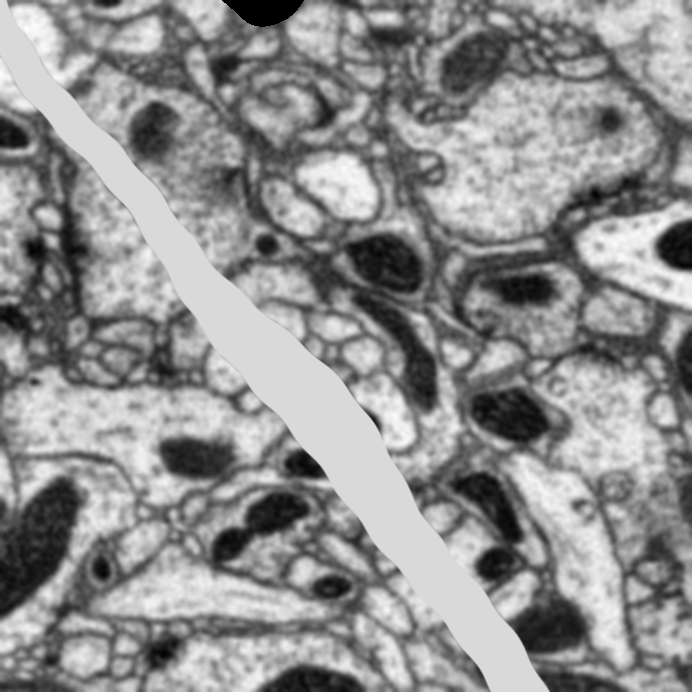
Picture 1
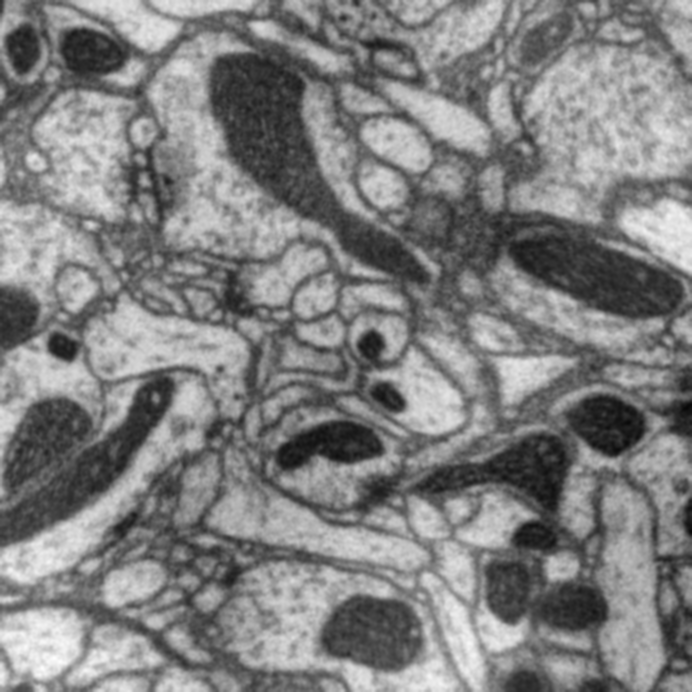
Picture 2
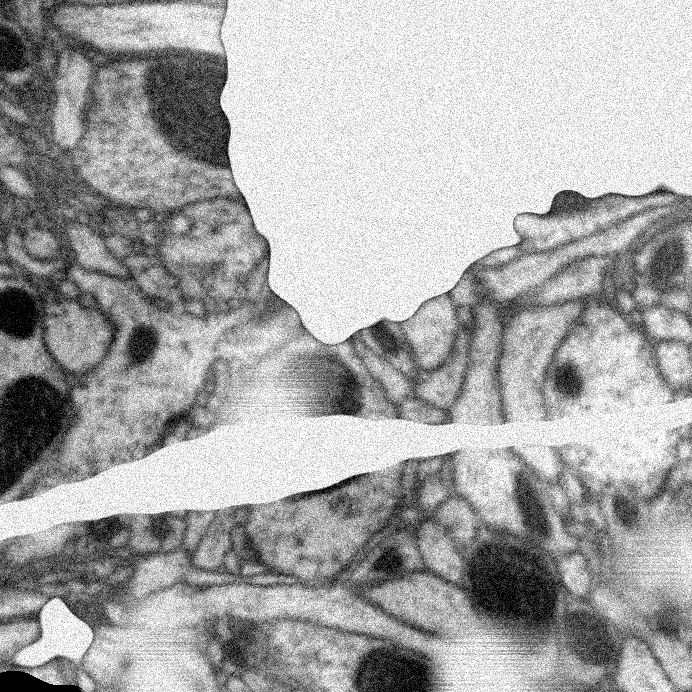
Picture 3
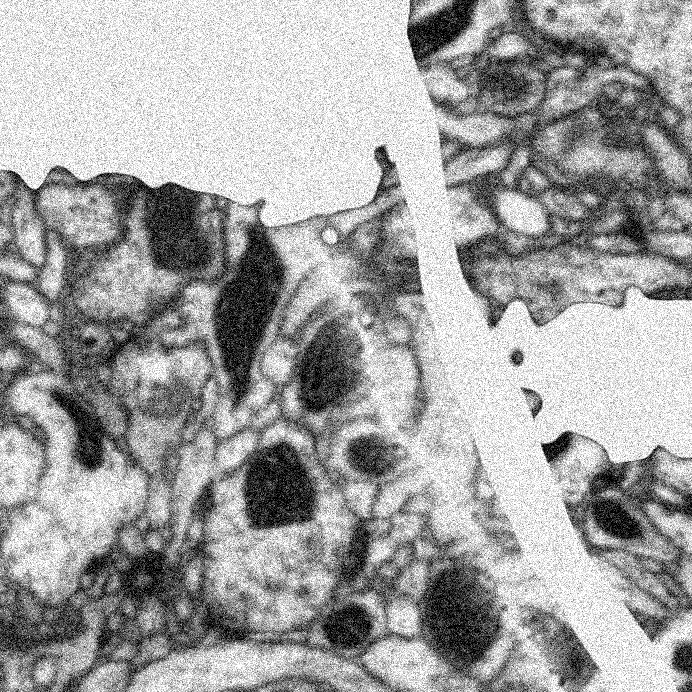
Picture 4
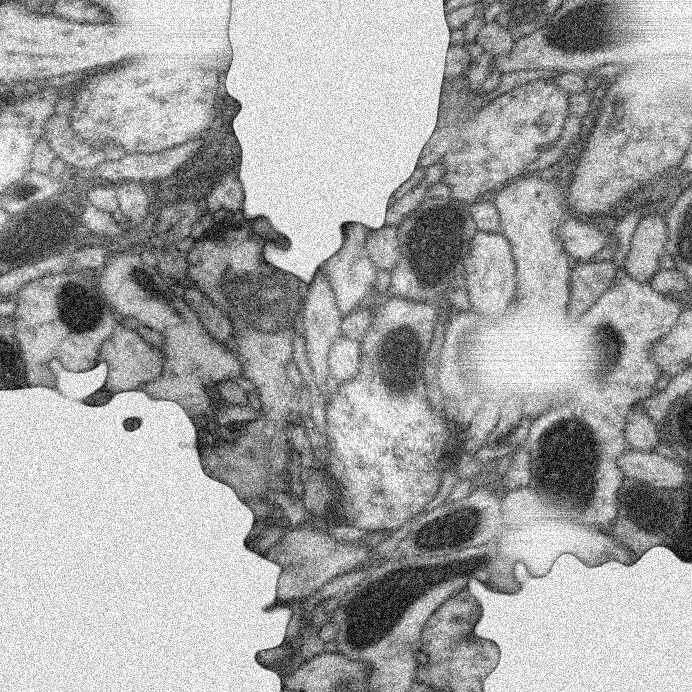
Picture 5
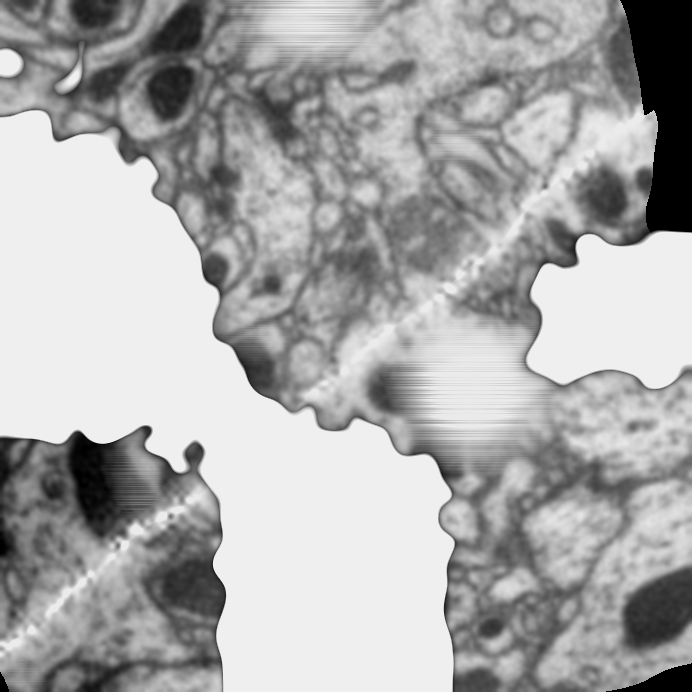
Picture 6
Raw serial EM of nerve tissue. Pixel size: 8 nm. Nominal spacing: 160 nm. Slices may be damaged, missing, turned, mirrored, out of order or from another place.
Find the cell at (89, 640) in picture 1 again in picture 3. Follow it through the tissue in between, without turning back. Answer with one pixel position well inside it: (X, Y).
(184, 605)

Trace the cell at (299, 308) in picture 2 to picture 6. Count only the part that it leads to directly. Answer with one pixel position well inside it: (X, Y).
(303, 361)

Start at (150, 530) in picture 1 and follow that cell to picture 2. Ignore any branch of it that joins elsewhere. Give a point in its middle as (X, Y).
(200, 484)

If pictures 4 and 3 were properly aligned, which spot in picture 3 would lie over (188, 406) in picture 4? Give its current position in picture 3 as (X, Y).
(236, 287)

